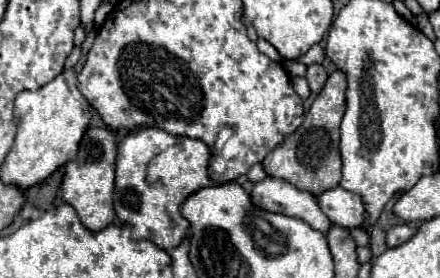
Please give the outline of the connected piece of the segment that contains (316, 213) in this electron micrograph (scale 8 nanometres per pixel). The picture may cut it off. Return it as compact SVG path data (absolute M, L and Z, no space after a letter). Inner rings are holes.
M267 176L265 180L255 184L251 196L259 208L301 218L313 230L319 230L323 234L327 234L329 228L333 228L333 222L321 212L315 196L311 192L295 188L287 180Z

